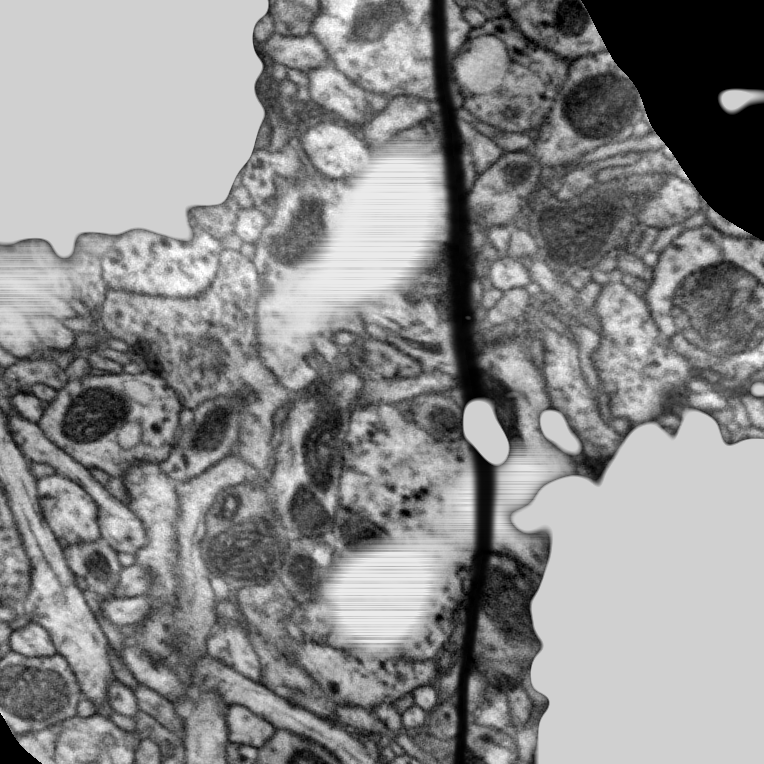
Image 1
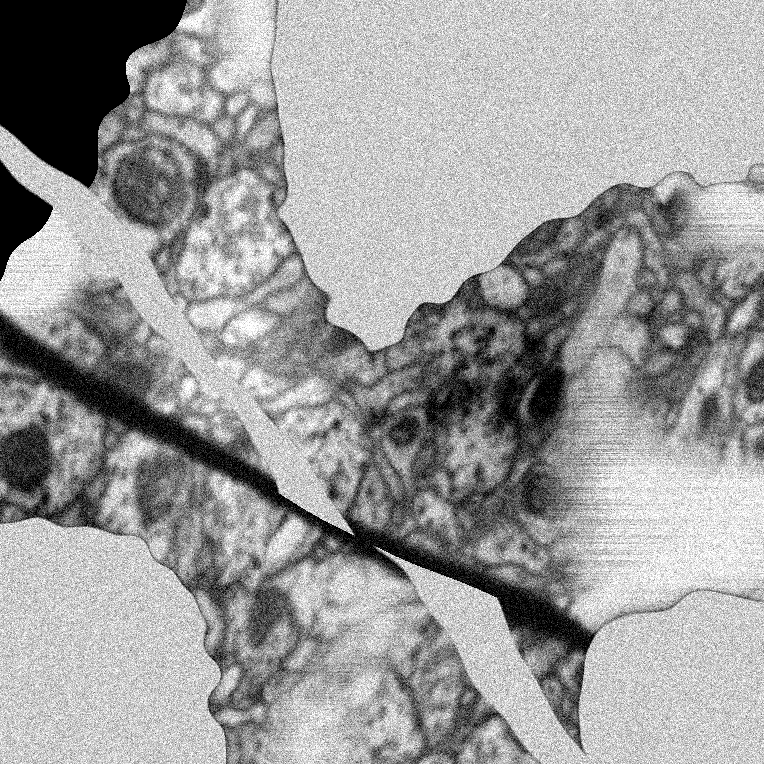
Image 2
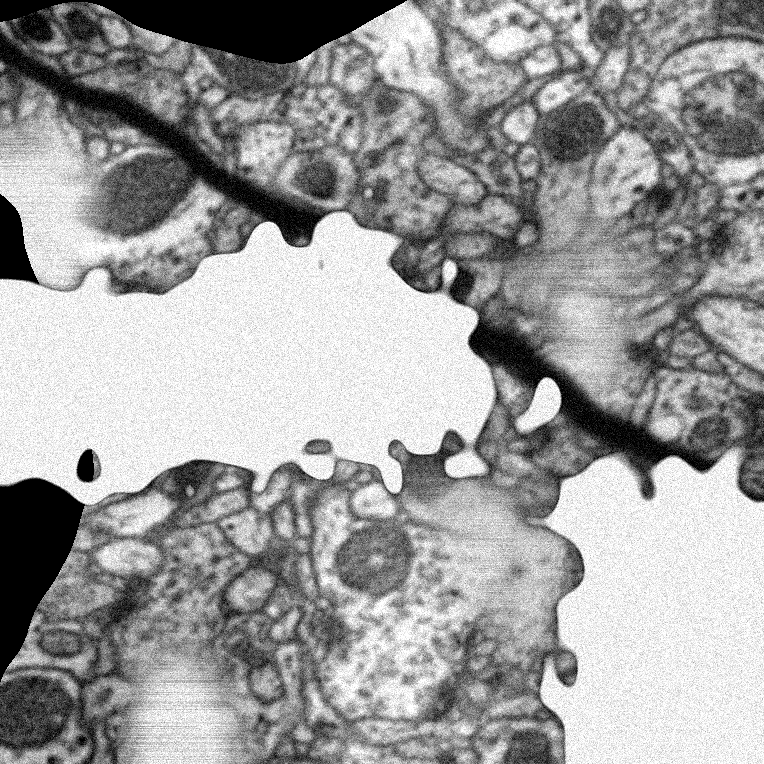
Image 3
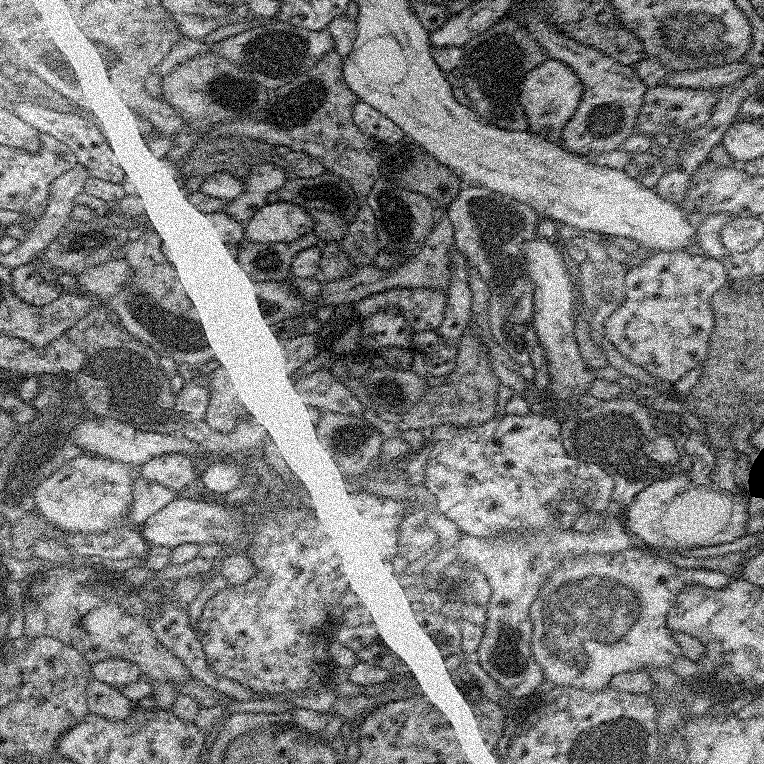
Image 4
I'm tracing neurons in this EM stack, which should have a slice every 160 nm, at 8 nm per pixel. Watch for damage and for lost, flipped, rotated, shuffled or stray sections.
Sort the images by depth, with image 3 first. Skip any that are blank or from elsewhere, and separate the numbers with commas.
3, 4, 2, 1

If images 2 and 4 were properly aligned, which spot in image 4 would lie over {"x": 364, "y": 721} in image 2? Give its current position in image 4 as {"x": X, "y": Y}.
{"x": 667, "y": 314}

